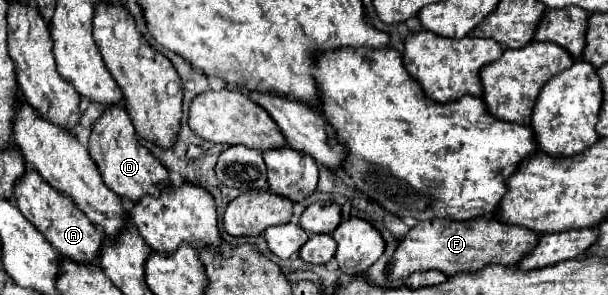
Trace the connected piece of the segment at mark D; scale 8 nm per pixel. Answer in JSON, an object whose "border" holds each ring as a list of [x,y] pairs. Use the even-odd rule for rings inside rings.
{"border":[[[112,104],[106,106],[102,116],[96,120],[96,124],[92,126],[90,132],[90,146],[88,152],[92,156],[92,160],[96,162],[104,184],[116,192],[118,196],[124,196],[130,202],[140,200],[144,194],[160,194],[160,188],[156,188],[156,184],[166,186],[170,184],[168,172],[166,168],[160,164],[160,160],[156,160],[140,142],[136,136],[136,130],[124,110],[122,104]]]}

